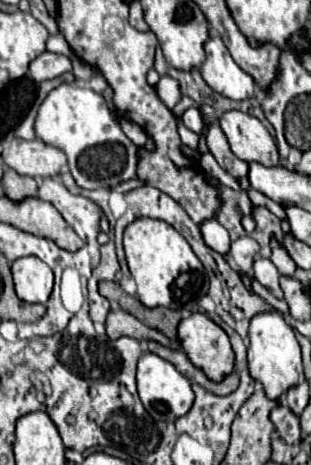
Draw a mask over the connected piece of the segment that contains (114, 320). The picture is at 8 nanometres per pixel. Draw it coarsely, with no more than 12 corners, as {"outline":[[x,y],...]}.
{"outline":[[122,309],[106,317],[110,339],[132,337],[168,347],[168,337]]}

